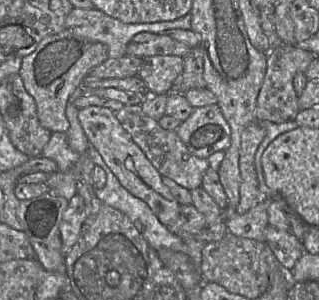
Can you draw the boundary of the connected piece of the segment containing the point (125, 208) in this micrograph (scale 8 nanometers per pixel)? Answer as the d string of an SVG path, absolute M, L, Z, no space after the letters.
M89 145L87 147L87 152L90 155L91 160L95 165L100 166L106 174L106 184L102 189L96 189L95 194L96 196L108 206L111 206L123 214L125 214L130 221L136 226L136 228L140 231L142 237L146 240L148 245L155 250L161 248L167 248L172 251L182 252L188 255L191 258L192 263L194 266L201 271L201 252L202 248L205 244L201 244L198 240L182 240L178 236L171 233L155 216L152 212L150 207L141 199L132 195L128 190L126 190L116 176L111 172L109 167L104 162L101 155L98 151Z

